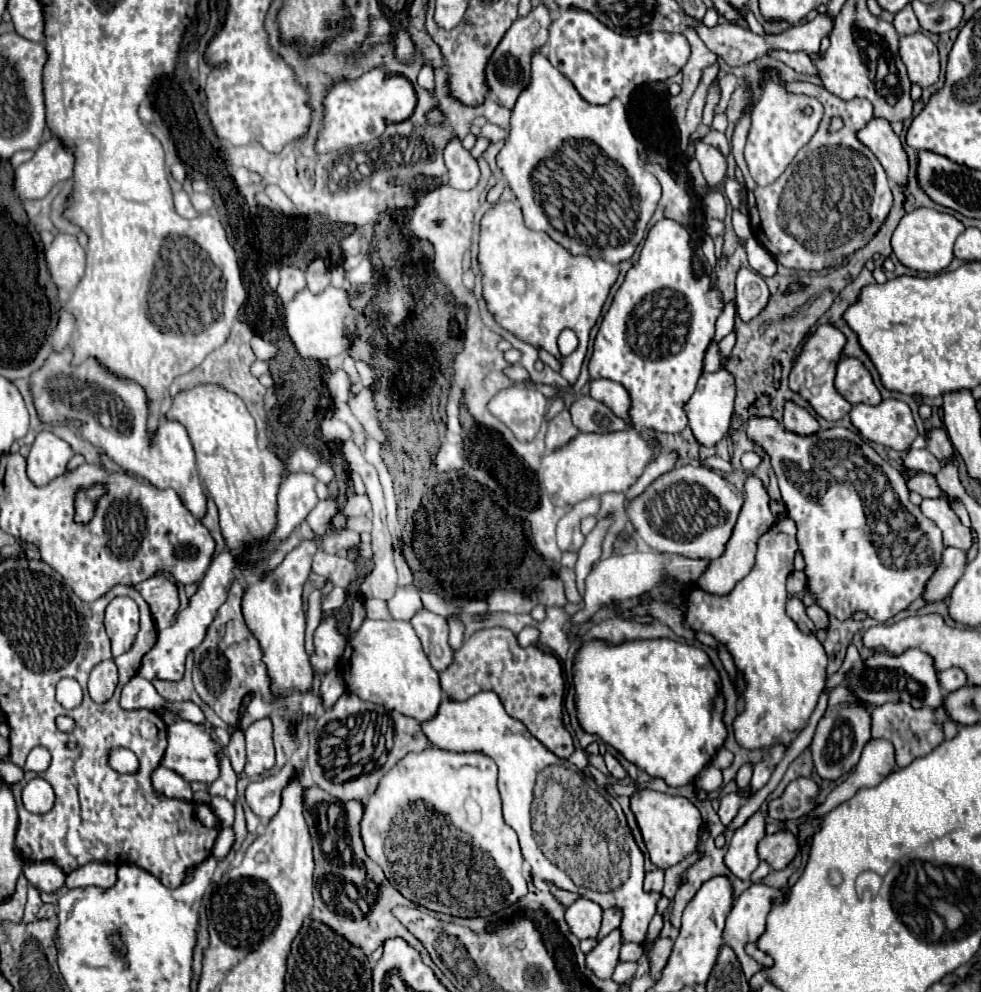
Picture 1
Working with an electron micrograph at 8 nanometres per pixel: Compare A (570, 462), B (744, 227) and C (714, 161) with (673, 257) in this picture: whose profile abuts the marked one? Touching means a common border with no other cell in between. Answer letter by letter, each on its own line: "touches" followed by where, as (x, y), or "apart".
A: touches (634, 426)
B: apart
C: apart

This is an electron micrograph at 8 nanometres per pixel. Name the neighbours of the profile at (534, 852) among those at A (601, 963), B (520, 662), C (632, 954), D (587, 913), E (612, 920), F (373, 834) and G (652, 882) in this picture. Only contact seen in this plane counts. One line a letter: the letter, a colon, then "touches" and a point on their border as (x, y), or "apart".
A: touches (620, 934)
B: touches (510, 716)
C: touches (633, 941)
D: touches (593, 902)
E: touches (616, 909)
F: touches (497, 790)
G: touches (647, 891)

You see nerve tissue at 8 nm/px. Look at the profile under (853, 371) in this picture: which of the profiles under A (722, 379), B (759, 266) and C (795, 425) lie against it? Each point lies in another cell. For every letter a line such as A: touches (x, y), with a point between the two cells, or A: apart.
A: apart
B: apart
C: apart

